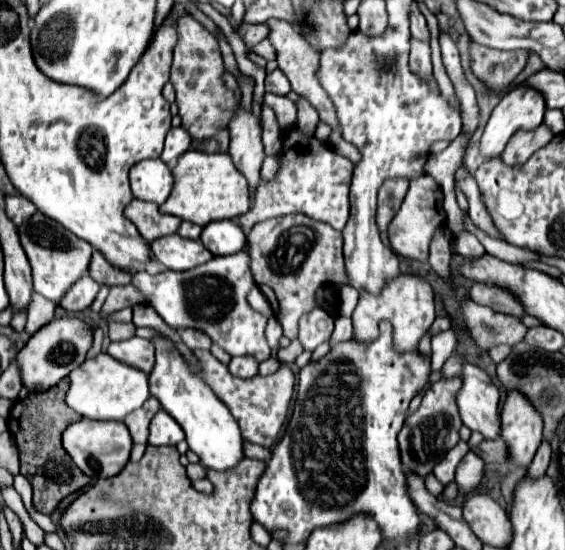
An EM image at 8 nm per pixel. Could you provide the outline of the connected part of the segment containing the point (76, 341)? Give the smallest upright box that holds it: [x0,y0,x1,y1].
[16,317,94,391]

